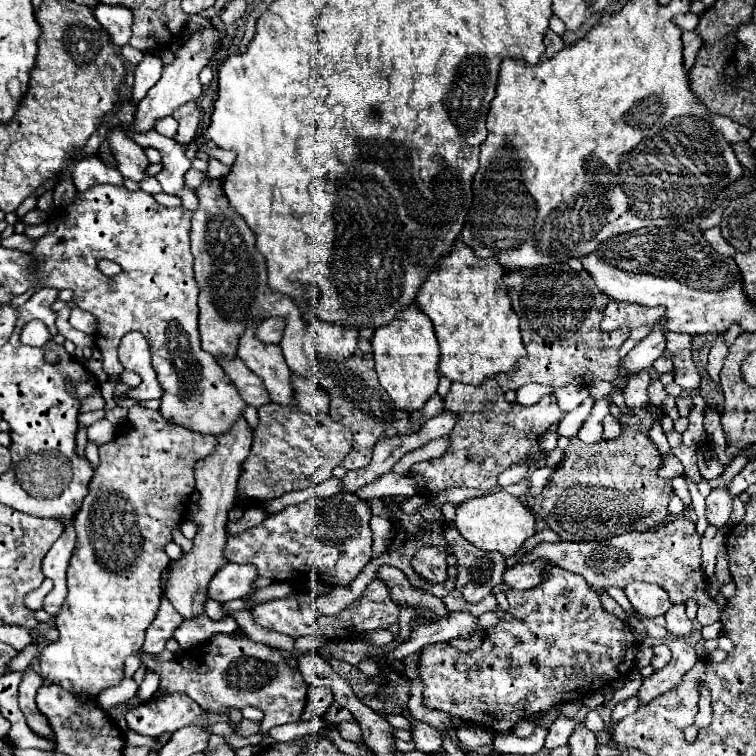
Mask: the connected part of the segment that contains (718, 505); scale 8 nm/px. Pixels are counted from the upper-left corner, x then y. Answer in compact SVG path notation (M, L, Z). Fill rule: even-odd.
M726 486L714 488L710 492L710 496L706 497L706 518L708 518L708 522L718 526L718 528L724 526L730 518L733 500L734 498Z

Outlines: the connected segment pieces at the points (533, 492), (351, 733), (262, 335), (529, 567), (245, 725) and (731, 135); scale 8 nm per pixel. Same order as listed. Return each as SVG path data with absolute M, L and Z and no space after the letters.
M538 466L536 470L532 470L530 472L530 486L528 486L526 496L538 496L542 492L542 488L548 484L554 470L556 468L548 468L548 466Z
M352 720L352 722L342 722L342 724L338 724L336 728L340 730L340 736L342 736L344 740L350 740L350 742L356 742L356 744L362 744L362 742L364 742L364 740L362 740L362 732L360 732L356 720Z
M268 318L268 320L262 320L260 326L256 328L256 338L264 344L280 344L282 330L284 326L280 324L280 318Z
M538 558L532 564L516 564L504 572L504 584L516 590L528 590L542 582L544 570L550 566L550 560Z
M242 720L240 722L240 726L234 730L238 736L244 736L244 738L248 738L248 736L254 736L254 734L258 734L260 732L260 728L258 728L258 724L254 724L254 722L248 722L248 720Z
M712 116L712 120L716 122L718 130L724 134L724 138L728 142L740 142L740 140L748 140L752 136L752 130L746 126L740 126L736 122L732 122L726 116Z

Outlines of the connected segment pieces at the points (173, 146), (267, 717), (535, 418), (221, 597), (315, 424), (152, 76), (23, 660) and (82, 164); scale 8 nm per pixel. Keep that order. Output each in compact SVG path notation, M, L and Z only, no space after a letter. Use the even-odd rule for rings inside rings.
M156 130L148 132L148 136L136 136L136 142L140 142L142 148L156 148L162 154L164 170L156 174L156 180L162 184L162 190L170 196L178 196L182 200L182 208L196 212L196 198L194 190L186 188L184 174L190 168L190 160L186 158L186 146L178 144L176 140L170 140Z
M214 634L204 644L204 648L188 650L184 654L178 654L176 660L166 660L166 662L158 660L154 654L144 654L142 656L142 664L148 670L152 670L152 672L156 672L160 676L160 688L158 688L160 696L168 696L168 694L174 694L174 692L188 694L194 702L200 704L202 710L214 712L214 714L230 714L230 710L242 710L246 706L260 708L264 712L262 732L268 732L270 728L282 726L282 724L288 724L288 722L298 722L302 718L302 714L304 714L304 708L306 708L306 694L308 694L310 686L308 686L302 670L300 668L292 668L288 664L288 660L280 654L278 648L254 642L252 638L248 638L244 634L240 634L240 636L238 634ZM252 680L260 680L260 688L242 690L242 688L250 688Z
M486 380L480 386L454 382L444 396L444 410L458 414L458 420L448 434L450 446L440 458L416 462L410 468L408 474L416 480L418 492L438 494L448 488L476 488L488 492L498 486L498 476L510 466L536 466L544 458L538 434L550 430L550 426L562 418L554 394L542 396L540 402L532 406L522 406L518 402L508 402L496 380Z
M226 564L220 572L216 572L212 584L208 584L208 596L218 602L244 598L252 590L256 578L258 578L258 570L252 566Z
M269 403L258 408L259 424L254 432L254 444L250 456L242 464L242 474L238 480L238 494L248 500L258 500L258 504L268 502L272 498L280 498L292 490L306 490L322 484L332 478L332 470L340 464L340 460L352 448L352 432L342 424L336 424L330 416L324 414L308 414L298 406L284 408Z
M146 54L144 60L136 66L136 80L134 80L134 90L132 90L134 104L138 104L146 96L146 92L160 80L162 68L164 64L160 56L154 56L154 54Z
M28 644L22 652L18 652L18 656L12 660L12 670L24 670L30 666L30 662L38 656L38 644Z
M98 156L82 158L80 162L76 162L72 168L72 176L74 176L74 186L78 194L90 190L96 184L114 184L114 186L124 184L124 178L114 168L106 168L98 160Z

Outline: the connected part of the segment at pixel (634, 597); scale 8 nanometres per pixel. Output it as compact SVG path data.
M632 582L624 588L624 592L642 618L662 616L670 608L668 594L658 584Z

